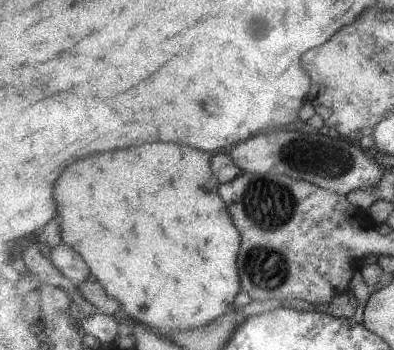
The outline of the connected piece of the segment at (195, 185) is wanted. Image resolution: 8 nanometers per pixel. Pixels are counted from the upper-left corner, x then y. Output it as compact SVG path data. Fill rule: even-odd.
M154 143L80 159L56 183L60 215L64 215L65 242L88 261L108 293L122 301L129 317L166 334L180 329L202 329L232 313L242 289L238 269L242 233L220 195L220 181L214 175L212 159L214 153L194 147Z

